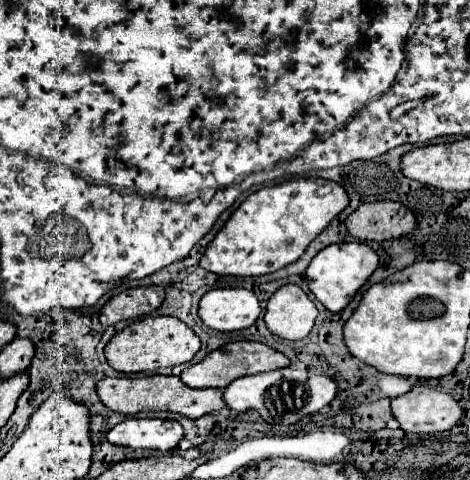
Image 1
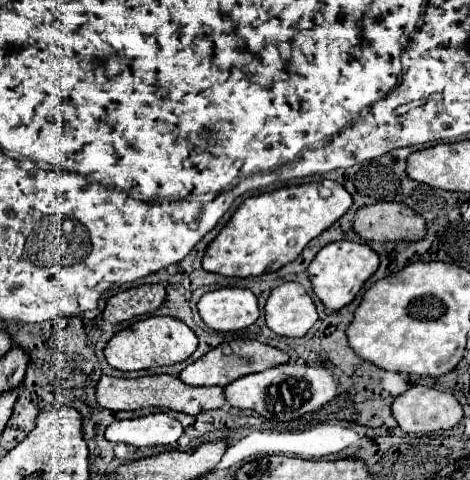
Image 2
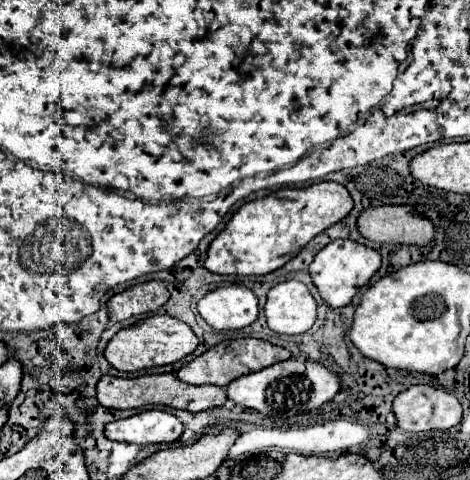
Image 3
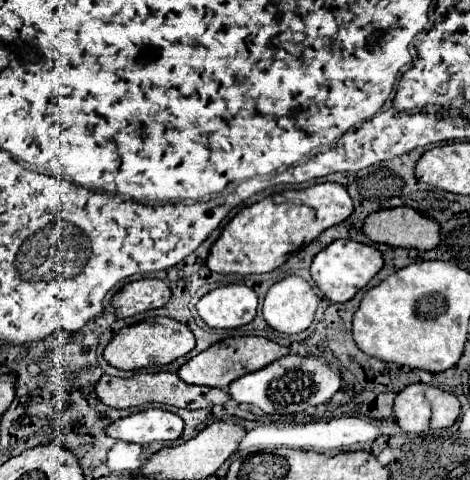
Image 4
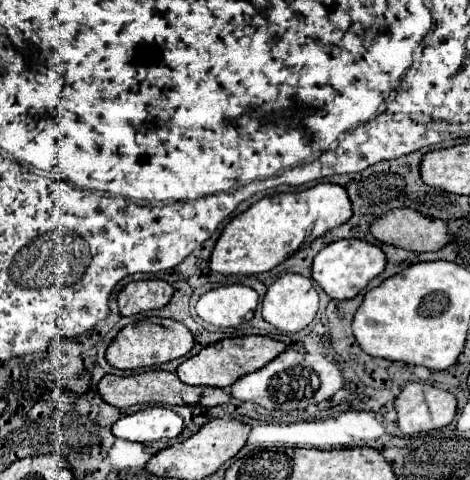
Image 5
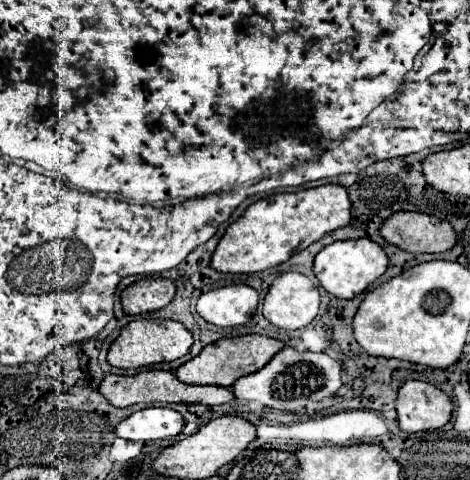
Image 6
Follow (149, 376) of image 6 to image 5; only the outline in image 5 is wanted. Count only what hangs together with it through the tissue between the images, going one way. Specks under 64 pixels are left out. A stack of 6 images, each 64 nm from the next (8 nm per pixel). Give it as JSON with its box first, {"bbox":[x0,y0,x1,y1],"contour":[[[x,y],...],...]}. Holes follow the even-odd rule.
{"bbox":[98,370,230,408],"contour":[[[152,370],[152,372],[144,372],[144,374],[134,374],[134,376],[104,376],[98,384],[98,394],[112,406],[116,408],[128,408],[132,404],[148,404],[148,402],[156,402],[156,404],[202,404],[202,406],[218,406],[218,404],[226,404],[230,402],[230,392],[224,388],[216,388],[216,386],[188,386],[184,382],[180,382],[180,378],[172,372],[164,372],[164,370]]]}

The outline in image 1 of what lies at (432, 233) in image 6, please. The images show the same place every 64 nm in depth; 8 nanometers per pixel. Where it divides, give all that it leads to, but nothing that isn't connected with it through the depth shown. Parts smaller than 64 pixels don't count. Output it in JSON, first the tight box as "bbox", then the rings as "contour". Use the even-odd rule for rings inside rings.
{"bbox":[346,202,418,240],"contour":[[[374,202],[362,204],[346,220],[348,232],[358,240],[396,240],[412,234],[418,226],[414,214],[400,202]]]}

